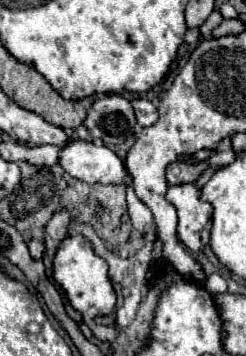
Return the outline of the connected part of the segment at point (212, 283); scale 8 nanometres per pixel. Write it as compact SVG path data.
M217 272L207 276L205 281L205 288L213 294L228 291L228 286L225 278Z

